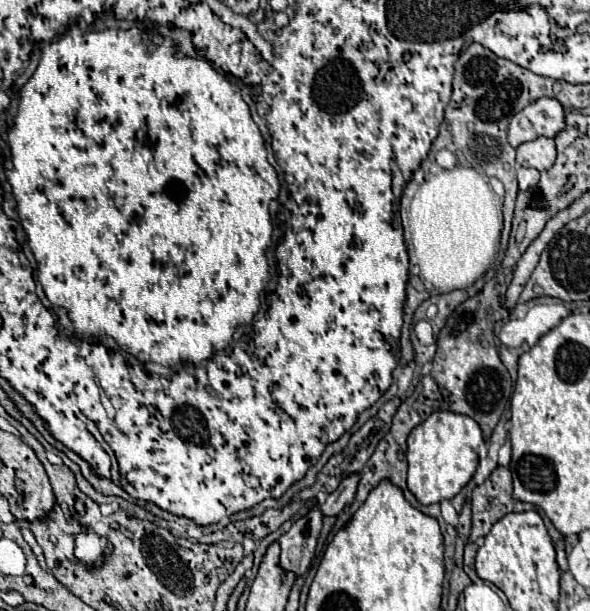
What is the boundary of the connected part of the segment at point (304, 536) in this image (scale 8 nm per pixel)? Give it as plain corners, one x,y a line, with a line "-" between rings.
313,507
305,517
293,523
289,533
279,537
279,567
287,573
295,573
297,577
303,575
313,559
317,537
321,531
323,515
319,507

